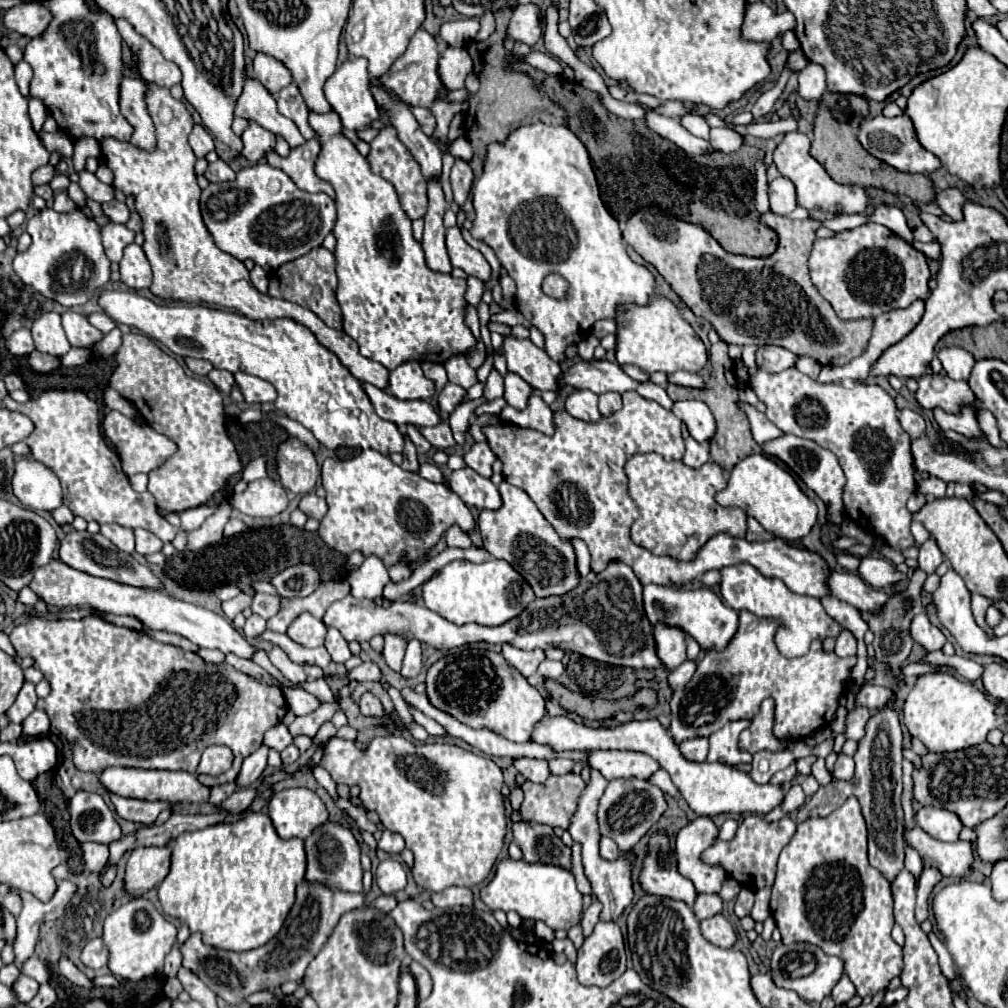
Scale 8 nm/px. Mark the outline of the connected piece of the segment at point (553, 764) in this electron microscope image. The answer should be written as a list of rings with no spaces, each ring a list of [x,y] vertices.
[[[551,758],[549,760],[549,770],[555,776],[567,774],[567,772],[571,772],[571,768],[573,768],[573,760],[567,760],[567,758]]]

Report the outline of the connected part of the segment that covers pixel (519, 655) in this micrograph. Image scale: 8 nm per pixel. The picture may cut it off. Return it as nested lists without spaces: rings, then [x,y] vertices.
[[[505,644],[501,654],[505,656],[505,660],[515,666],[525,678],[529,678],[531,674],[535,674],[537,666],[545,660],[545,652],[543,650],[531,650],[531,652],[525,652],[525,650],[519,650],[511,644]]]

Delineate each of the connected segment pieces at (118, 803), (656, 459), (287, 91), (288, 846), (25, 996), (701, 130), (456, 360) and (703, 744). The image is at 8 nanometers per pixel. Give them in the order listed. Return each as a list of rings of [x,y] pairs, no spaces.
[[[111,794],[111,802],[115,804],[115,810],[121,818],[139,822],[145,826],[151,826],[161,810],[171,810],[173,802],[149,802],[149,800],[137,800],[137,798],[125,798]]]
[[[635,454],[627,460],[625,474],[629,480],[629,496],[641,512],[631,528],[631,538],[651,554],[691,560],[697,550],[719,532],[743,538],[747,514],[741,508],[723,508],[715,502],[715,492],[727,486],[719,464],[707,462],[701,468],[689,468],[683,462],[667,462],[659,454]]]
[[[295,82],[289,84],[289,86],[285,86],[283,90],[275,92],[273,98],[277,100],[279,112],[281,112],[283,116],[291,118],[291,120],[297,124],[299,132],[301,132],[307,140],[309,140],[309,138],[317,138],[317,132],[315,132],[315,130],[309,126],[309,122],[307,122],[309,110],[307,110],[307,104],[305,104],[303,96],[299,94],[299,88],[297,88]]]
[[[255,812],[235,824],[183,832],[173,842],[171,870],[159,884],[159,902],[167,916],[179,918],[191,932],[201,932],[205,944],[245,952],[263,946],[281,930],[303,876],[303,840],[279,838],[271,818]]]
[[[21,974],[19,980],[13,984],[13,990],[15,990],[15,994],[19,996],[19,1000],[27,1004],[27,1002],[33,1000],[33,996],[37,994],[39,982],[33,980],[33,978],[29,978],[29,976],[25,976],[25,974]]]
[[[687,114],[687,116],[681,118],[681,122],[683,122],[683,126],[685,126],[691,134],[695,134],[695,136],[701,136],[701,138],[707,138],[707,136],[709,136],[709,126],[707,126],[707,122],[705,122],[701,116],[691,116],[691,114]]]
[[[453,356],[449,358],[445,364],[445,370],[447,370],[447,376],[449,376],[449,382],[453,384],[459,384],[461,388],[471,388],[473,384],[477,384],[477,370],[469,366],[467,358],[465,356]]]
[[[689,738],[679,744],[679,750],[683,752],[685,758],[695,760],[695,762],[703,762],[709,752],[709,738]]]

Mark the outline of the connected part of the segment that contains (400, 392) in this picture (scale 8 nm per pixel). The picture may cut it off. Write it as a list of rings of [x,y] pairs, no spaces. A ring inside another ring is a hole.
[[[403,362],[391,370],[385,390],[399,400],[425,400],[435,394],[433,382],[425,378],[419,362]]]

